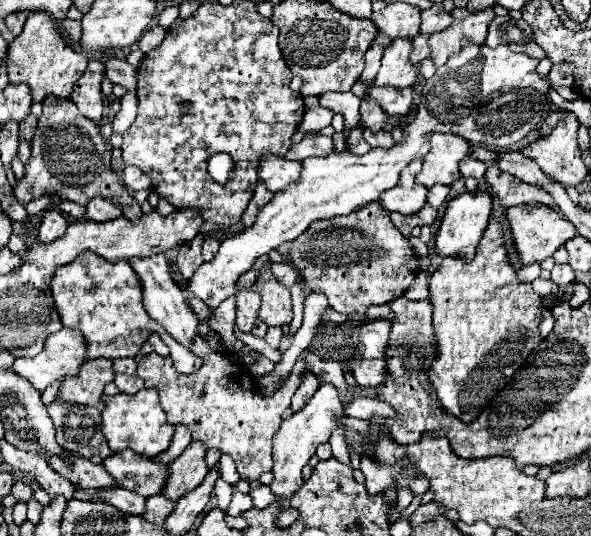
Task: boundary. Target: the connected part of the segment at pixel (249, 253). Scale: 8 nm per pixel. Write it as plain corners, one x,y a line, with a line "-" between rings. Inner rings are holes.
464,42
462,50
452,54
452,58
448,58
448,62
424,82
416,114
412,122
404,126
402,142
390,150
374,148
364,156
344,150
340,154
332,152
324,158
306,158
302,162
304,168
300,182
292,182
292,186
274,194
272,202
258,212
252,226
226,238
216,256
194,272
186,290
207,306
218,308
234,292
236,280
248,272
260,256
284,242
296,240
314,220
350,214
378,200
384,190
396,186
402,168
415,158
423,158
431,149
423,147
423,142
426,142
423,136
432,132
460,134
470,144
490,144
492,148
508,148
520,142
530,130
540,128
544,118
550,114
550,82
546,76
536,72
536,66
536,58
512,52
504,44
488,48
486,44
476,46
474,42

